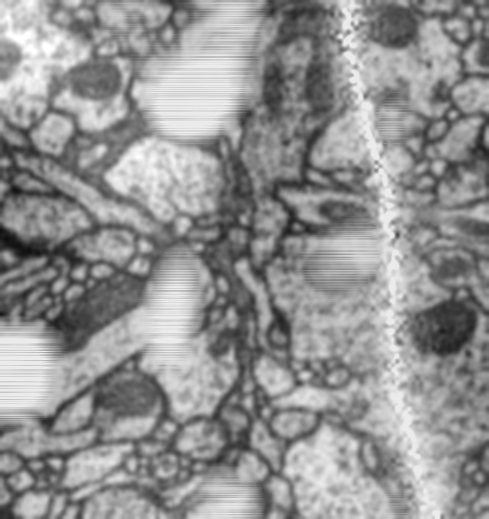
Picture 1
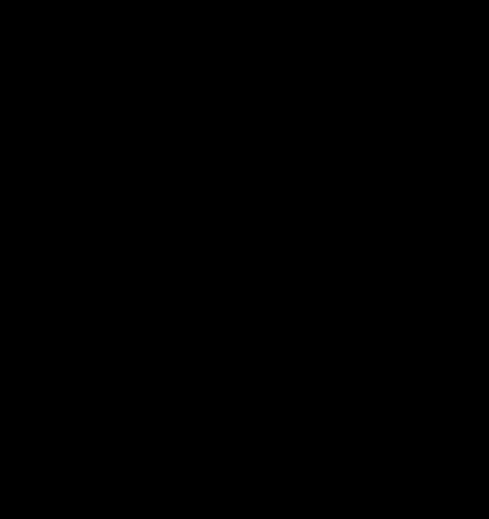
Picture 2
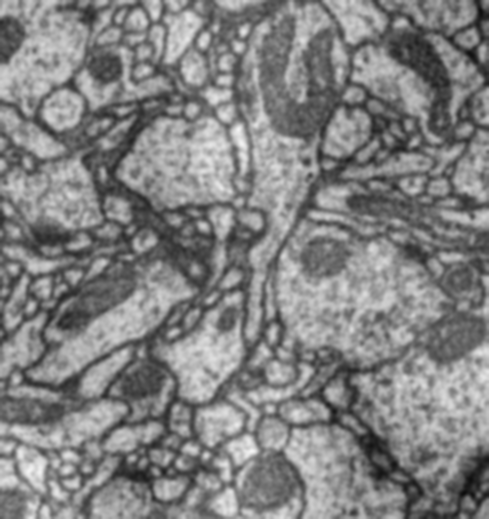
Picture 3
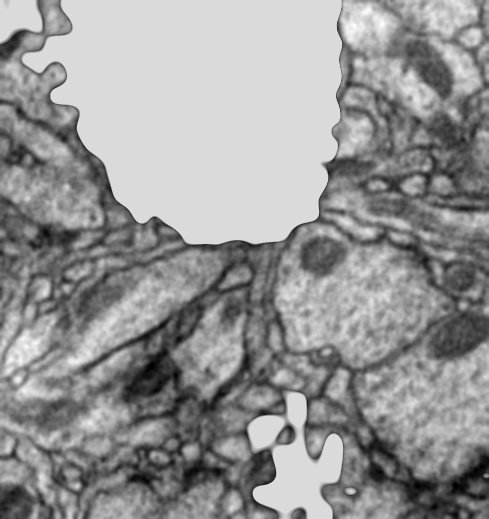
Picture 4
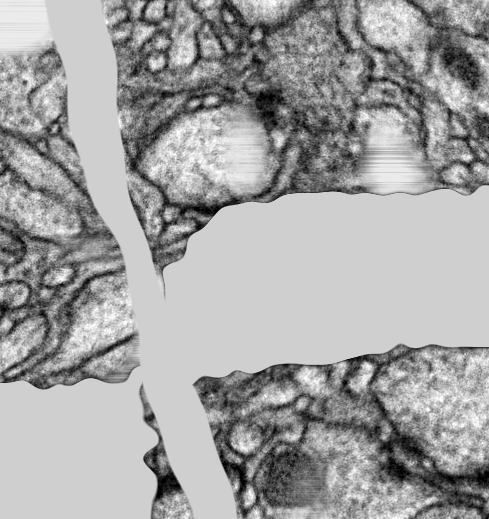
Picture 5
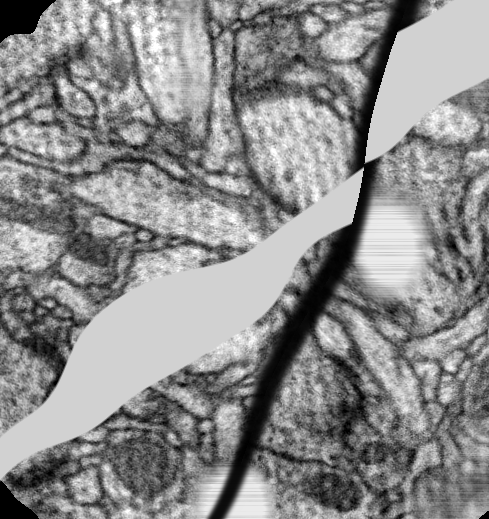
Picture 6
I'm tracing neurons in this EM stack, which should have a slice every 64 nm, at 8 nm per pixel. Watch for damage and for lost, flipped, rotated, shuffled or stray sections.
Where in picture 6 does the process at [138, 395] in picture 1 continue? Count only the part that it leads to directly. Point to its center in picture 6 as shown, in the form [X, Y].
[88, 263]

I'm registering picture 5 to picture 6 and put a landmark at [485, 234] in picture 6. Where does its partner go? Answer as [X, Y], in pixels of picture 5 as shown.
[380, 49]

